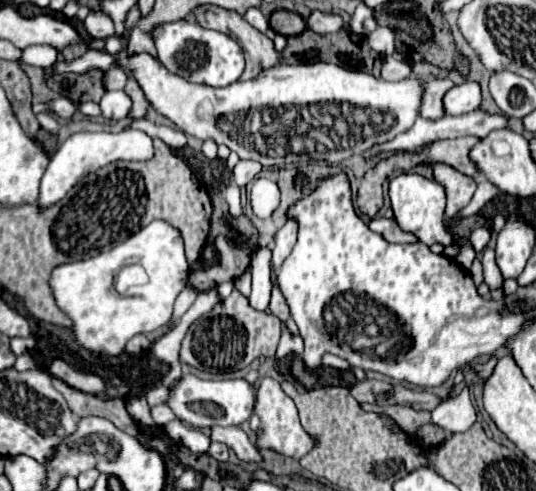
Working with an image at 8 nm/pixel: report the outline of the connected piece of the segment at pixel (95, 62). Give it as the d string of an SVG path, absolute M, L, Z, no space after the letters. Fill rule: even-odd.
M87 50L83 56L71 60L71 62L59 62L55 66L57 72L75 72L75 74L85 74L89 70L101 70L107 72L117 66L117 56L111 56L109 52L101 50Z

